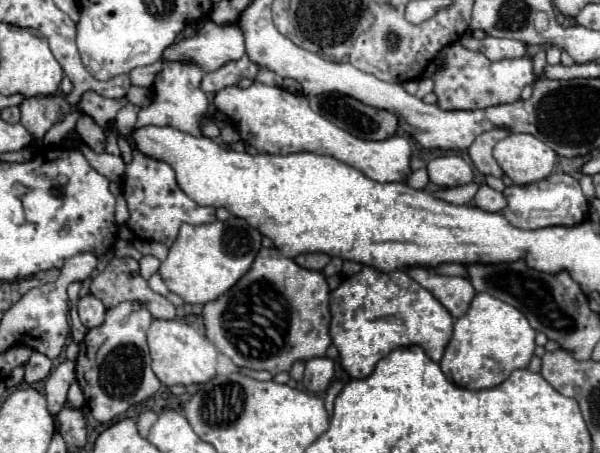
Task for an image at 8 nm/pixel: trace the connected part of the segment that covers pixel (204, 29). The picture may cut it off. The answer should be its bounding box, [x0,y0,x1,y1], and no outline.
[164,20,246,72]

